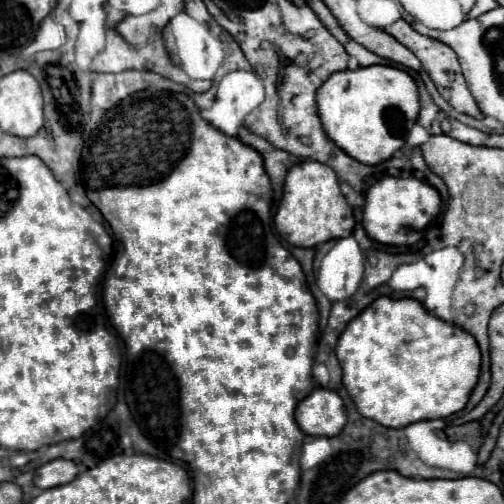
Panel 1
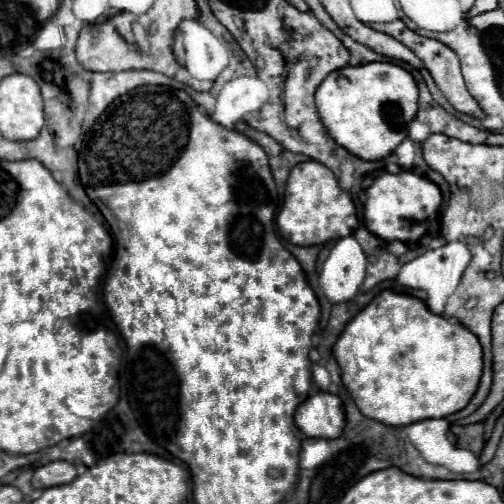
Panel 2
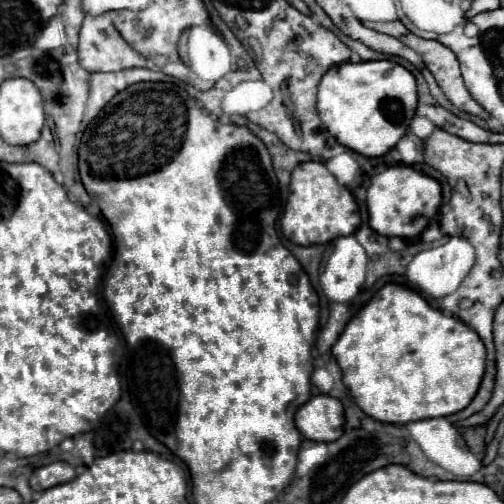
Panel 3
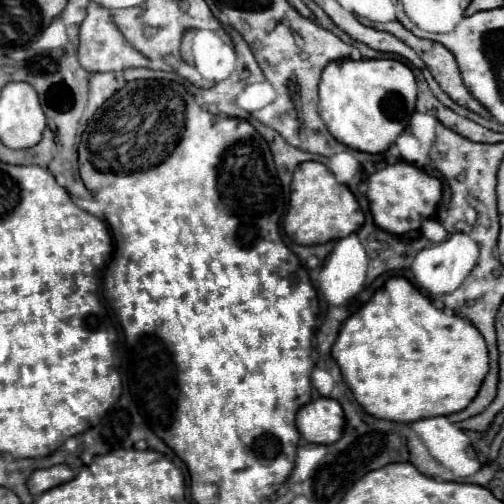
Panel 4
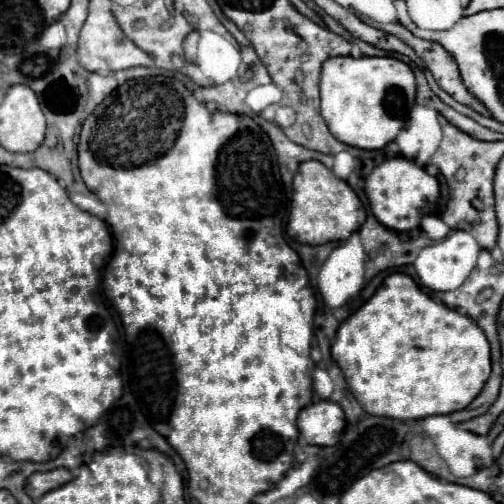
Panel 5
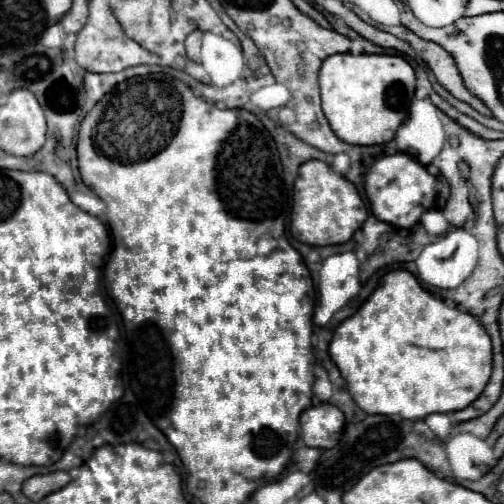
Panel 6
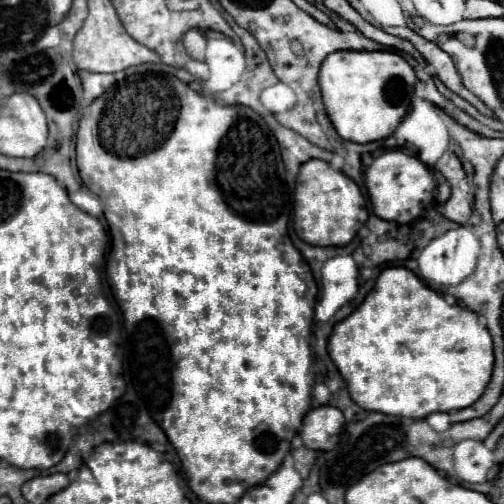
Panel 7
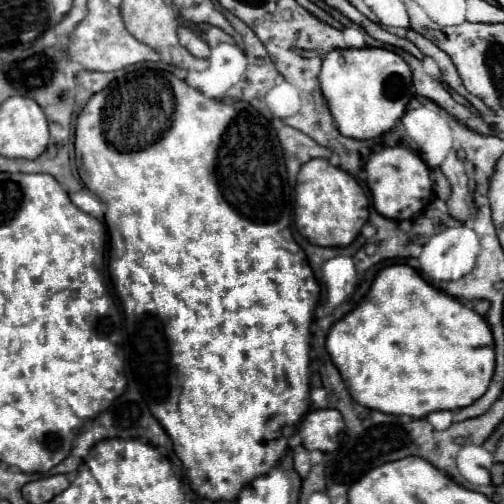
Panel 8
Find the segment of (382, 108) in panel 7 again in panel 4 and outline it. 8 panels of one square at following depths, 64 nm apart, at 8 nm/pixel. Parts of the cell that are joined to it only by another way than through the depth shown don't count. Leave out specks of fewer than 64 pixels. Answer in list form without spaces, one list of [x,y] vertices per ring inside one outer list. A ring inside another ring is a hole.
[[[336,60],[320,78],[318,114],[328,132],[348,148],[380,154],[406,130],[416,108],[416,80],[398,60]]]

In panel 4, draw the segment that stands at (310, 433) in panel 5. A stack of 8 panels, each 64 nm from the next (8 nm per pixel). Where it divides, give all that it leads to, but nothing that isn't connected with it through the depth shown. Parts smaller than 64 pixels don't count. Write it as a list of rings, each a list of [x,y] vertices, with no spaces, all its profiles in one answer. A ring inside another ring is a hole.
[[[316,398],[296,414],[296,428],[306,442],[332,444],[344,428],[342,406],[334,398]]]

